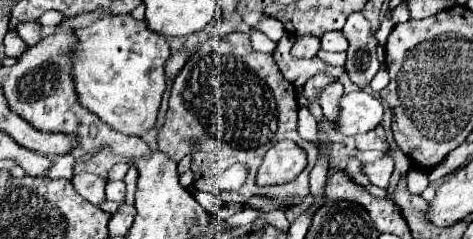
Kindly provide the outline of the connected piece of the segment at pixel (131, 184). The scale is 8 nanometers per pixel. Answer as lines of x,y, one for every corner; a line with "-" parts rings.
130,165
126,177
124,177
124,183
126,183
126,203
132,205
134,203
134,191
136,191
136,181
138,181
138,173
136,173
136,167

